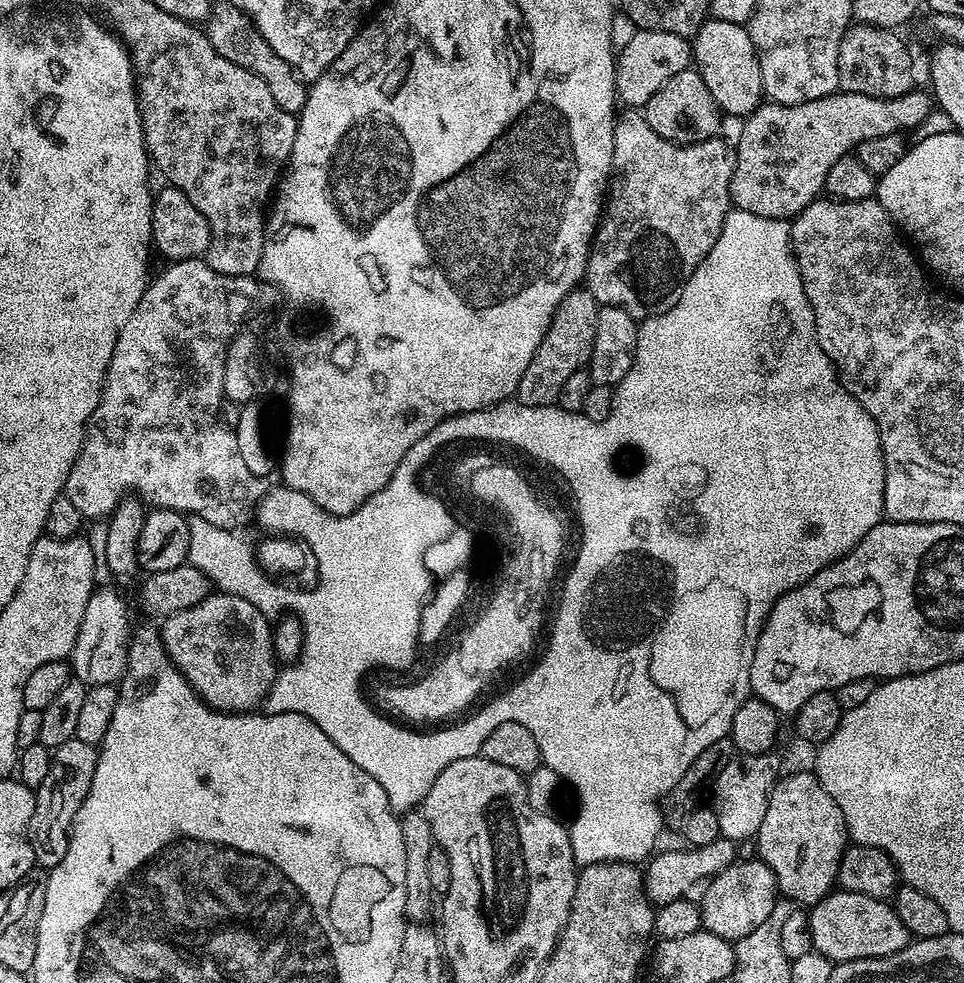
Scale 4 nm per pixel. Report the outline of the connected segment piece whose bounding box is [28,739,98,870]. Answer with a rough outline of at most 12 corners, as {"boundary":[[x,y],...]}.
{"boundary":[[98,748],[51,749],[34,792],[28,841],[36,864],[66,858],[72,823],[94,782]]}

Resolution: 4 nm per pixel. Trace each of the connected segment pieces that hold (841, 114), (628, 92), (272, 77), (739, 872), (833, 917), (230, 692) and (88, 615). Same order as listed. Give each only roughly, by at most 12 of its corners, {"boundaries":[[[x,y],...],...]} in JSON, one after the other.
{"boundaries":[[[927,91],[761,103],[734,144],[739,211],[794,218],[838,158],[908,134]],[[638,30],[616,58],[632,110],[693,63],[678,34]],[[231,2],[211,5],[208,41],[298,114],[309,85]],[[764,860],[734,861],[698,902],[703,929],[731,942],[778,901]],[[829,892],[811,909],[813,949],[833,962],[910,943],[891,903]],[[209,594],[167,617],[174,666],[211,708],[248,714],[278,671],[274,628]],[[97,587],[72,647],[73,677],[119,685],[128,668],[128,604]]]}

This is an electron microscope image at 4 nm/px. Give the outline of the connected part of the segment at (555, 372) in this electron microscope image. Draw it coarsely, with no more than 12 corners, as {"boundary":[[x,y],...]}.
{"boundary":[[562,298],[515,399],[556,404],[591,361],[601,305]]}

